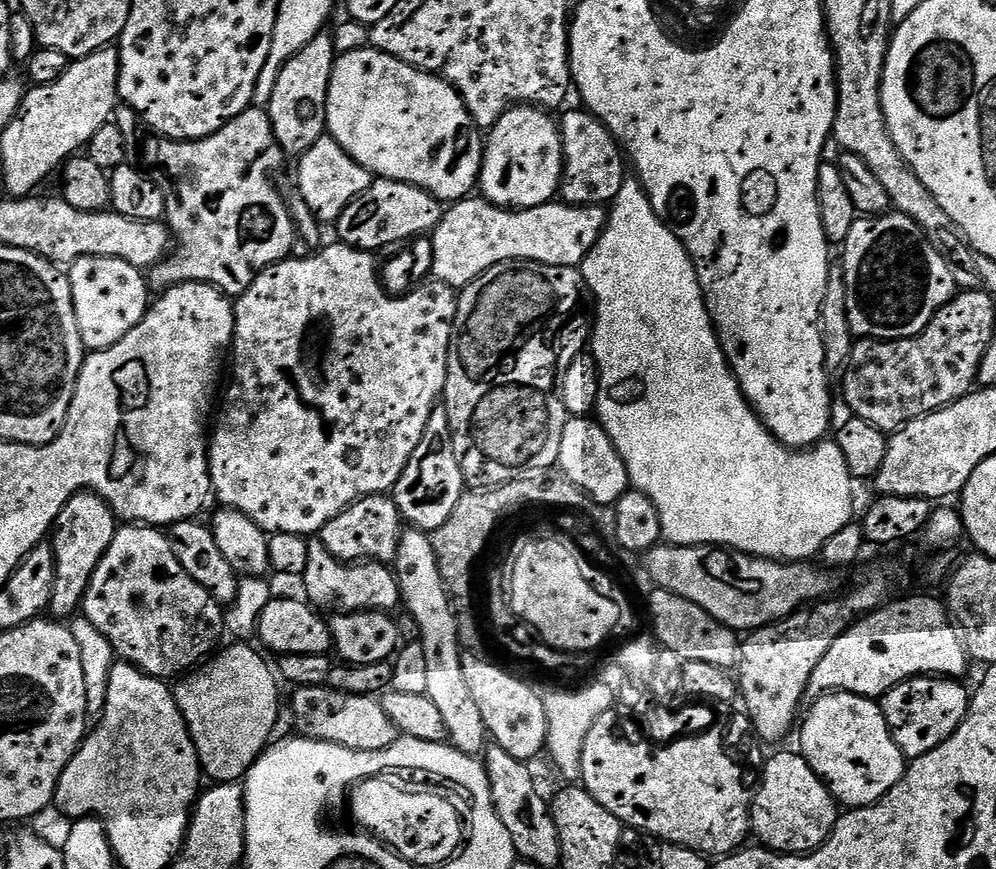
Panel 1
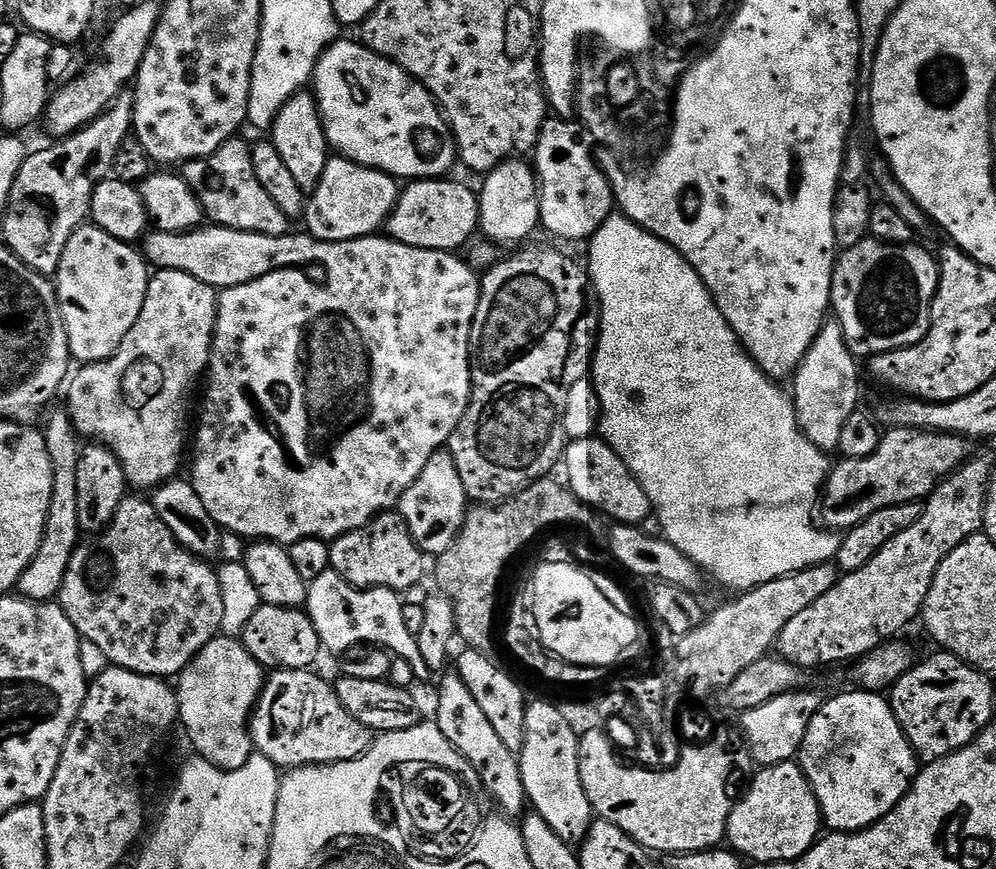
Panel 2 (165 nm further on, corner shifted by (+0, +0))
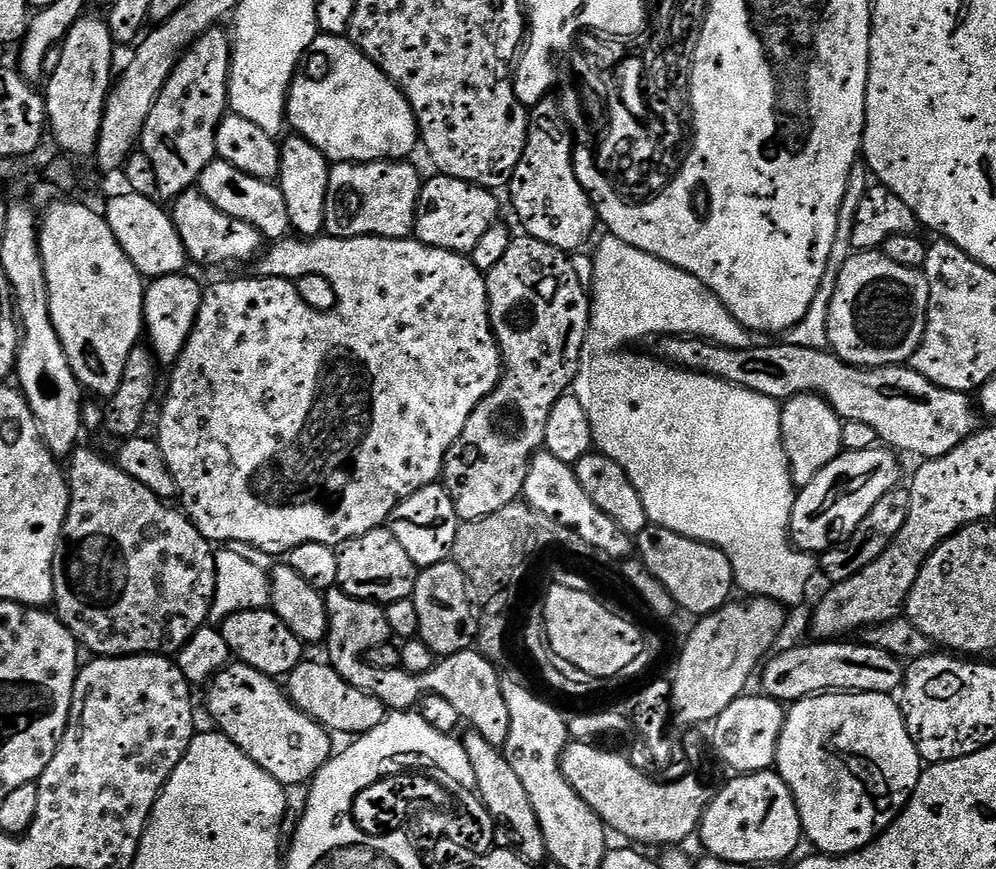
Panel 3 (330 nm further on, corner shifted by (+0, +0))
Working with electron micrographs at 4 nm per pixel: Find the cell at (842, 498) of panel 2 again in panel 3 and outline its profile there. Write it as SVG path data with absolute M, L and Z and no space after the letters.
M884 446L857 452L841 451L830 466L820 471L818 478L799 489L790 529L793 545L802 552L823 554L843 544L858 530L862 518L878 506L878 498L901 483L900 470L902 464L897 453Z

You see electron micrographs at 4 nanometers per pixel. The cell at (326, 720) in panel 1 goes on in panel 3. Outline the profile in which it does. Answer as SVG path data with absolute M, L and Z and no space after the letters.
M239 662L229 663L221 668L207 685L208 712L217 724L213 725L222 735L230 738L230 742L234 742L234 746L238 746L242 754L246 754L255 764L262 766L262 770L266 770L266 774L270 774L270 778L284 785L285 789L292 790L295 784L307 785L322 770L322 766L326 766L326 762L332 759L334 736L314 718L310 718L302 709L294 706L287 691L276 684L279 683L273 677L262 674L250 666Z

